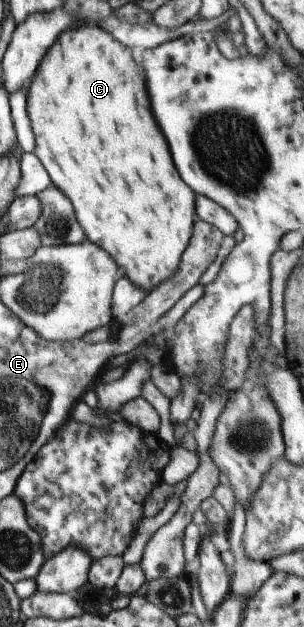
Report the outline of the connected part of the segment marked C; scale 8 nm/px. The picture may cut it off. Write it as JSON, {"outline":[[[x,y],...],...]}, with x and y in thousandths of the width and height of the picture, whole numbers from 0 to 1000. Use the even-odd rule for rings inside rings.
{"outline":[[[319,37],[253,38],[188,56],[181,67],[141,86],[105,126],[95,128],[82,140],[82,152],[89,185],[112,217],[105,244],[141,263],[148,274],[168,284],[164,290],[174,290],[174,297],[194,300],[227,316],[227,322],[240,325],[253,357],[273,364],[280,380],[293,386],[306,386],[313,392],[339,396],[339,402],[352,402],[352,408],[365,408],[365,415],[378,415],[378,421],[391,424],[391,434],[405,434],[405,440],[418,440],[444,456],[457,456],[470,463],[490,463],[490,459],[510,459],[549,440],[563,440],[569,431],[582,427],[589,408],[595,408],[602,396],[615,392],[615,386],[628,380],[641,316],[635,316],[635,306],[589,287],[589,278],[569,268],[569,258],[563,258],[563,249],[556,249],[556,239],[549,239],[549,226],[543,226],[536,214],[523,211],[523,204],[516,204],[516,198],[497,185],[490,166],[484,166],[470,112],[444,99],[451,99],[451,94],[438,80],[388,69],[359,51],[339,48]]]}

